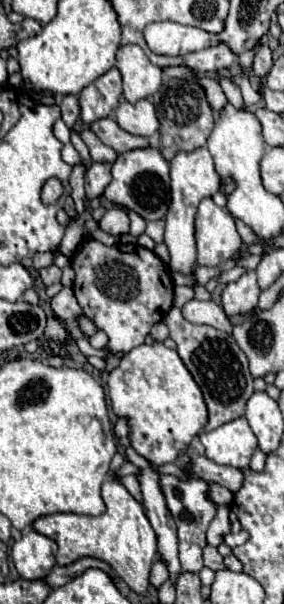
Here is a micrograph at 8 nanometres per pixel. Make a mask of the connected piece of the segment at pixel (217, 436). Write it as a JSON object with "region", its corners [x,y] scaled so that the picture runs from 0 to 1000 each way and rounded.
{"region":[[[863,692],[813,695],[701,725],[736,762],[849,778],[877,772],[877,762],[905,745],[905,725]]]}

